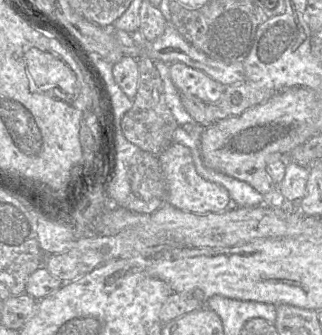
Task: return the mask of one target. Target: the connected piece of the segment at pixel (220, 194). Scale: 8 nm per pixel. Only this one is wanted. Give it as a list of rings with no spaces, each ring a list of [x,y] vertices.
[[[172,141],[158,158],[168,189],[165,203],[195,214],[219,213],[227,210],[230,202],[228,191],[219,184],[203,179],[197,173],[187,147]]]

